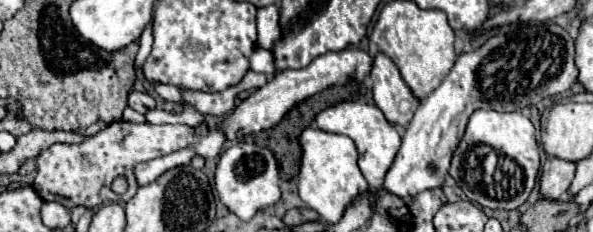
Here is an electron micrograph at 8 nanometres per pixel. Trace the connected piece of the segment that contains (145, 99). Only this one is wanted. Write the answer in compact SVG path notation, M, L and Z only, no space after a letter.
M130 92L130 96L128 96L128 106L134 108L136 112L140 112L140 114L146 114L148 110L152 110L152 108L156 106L156 102L154 102L154 98L152 98L150 94L146 94L146 92Z

